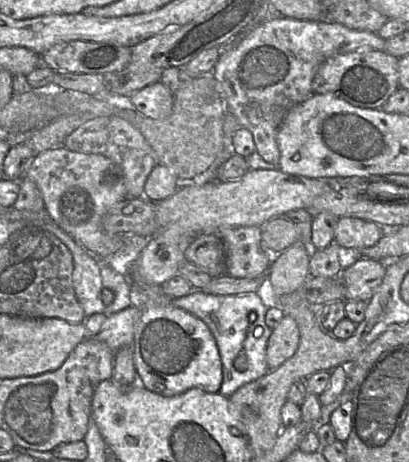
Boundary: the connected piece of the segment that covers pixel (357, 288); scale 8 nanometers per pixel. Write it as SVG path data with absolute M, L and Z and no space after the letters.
M360 258L345 267L340 274L346 287L345 301L368 302L383 281L386 263Z

